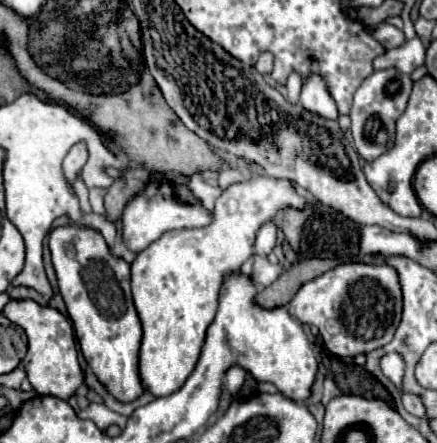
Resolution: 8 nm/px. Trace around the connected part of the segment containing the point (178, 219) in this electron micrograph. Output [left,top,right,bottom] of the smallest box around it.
[123,182,211,252]

